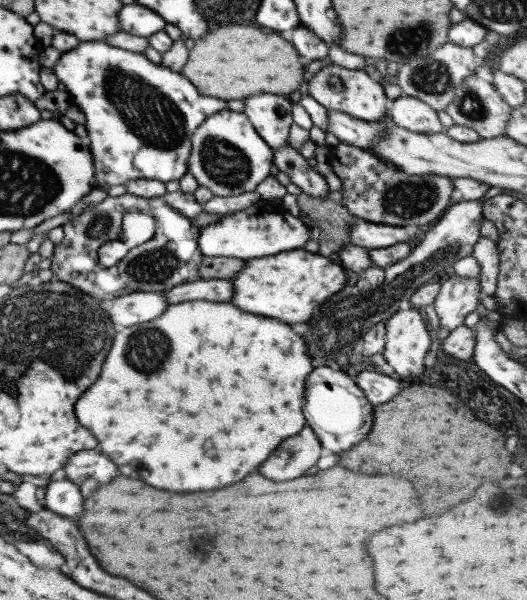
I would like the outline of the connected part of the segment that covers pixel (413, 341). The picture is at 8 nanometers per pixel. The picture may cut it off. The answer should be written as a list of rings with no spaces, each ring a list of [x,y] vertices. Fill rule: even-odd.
[[[415,307],[393,313],[384,321],[384,361],[398,375],[418,375],[424,371],[422,360],[431,343],[426,325]]]

